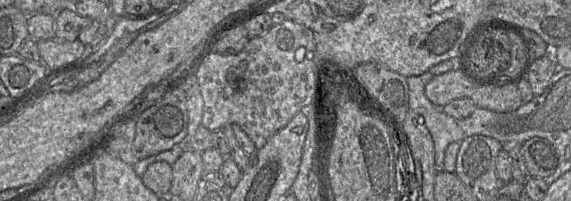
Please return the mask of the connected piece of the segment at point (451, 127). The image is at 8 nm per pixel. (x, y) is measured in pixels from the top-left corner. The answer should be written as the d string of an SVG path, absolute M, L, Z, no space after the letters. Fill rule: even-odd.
M428 71L424 75L406 77L409 89L408 109L422 116L434 142L435 166L441 171L447 146L452 142L462 142L466 135L455 118L446 114L443 107L434 105L426 97L425 86L433 77L434 75Z

